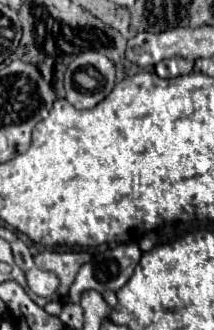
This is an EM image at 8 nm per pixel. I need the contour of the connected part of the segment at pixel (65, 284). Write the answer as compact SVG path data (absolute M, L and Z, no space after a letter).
M45 251L37 255L37 267L51 271L59 277L59 289L57 289L57 297L63 299L71 287L71 283L75 281L75 275L79 271L79 267L87 262L88 251Z

